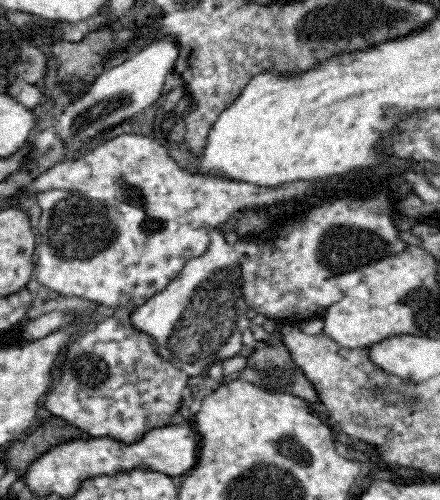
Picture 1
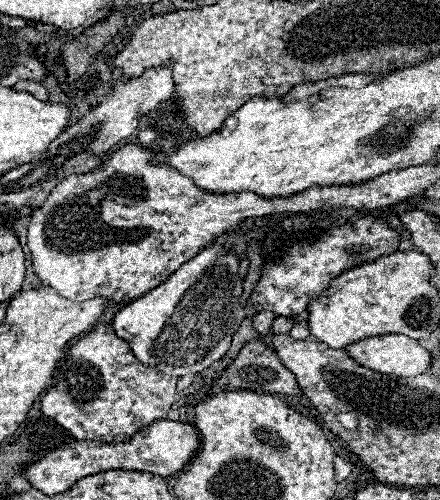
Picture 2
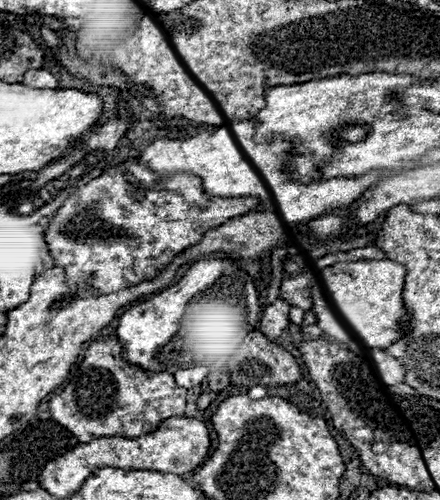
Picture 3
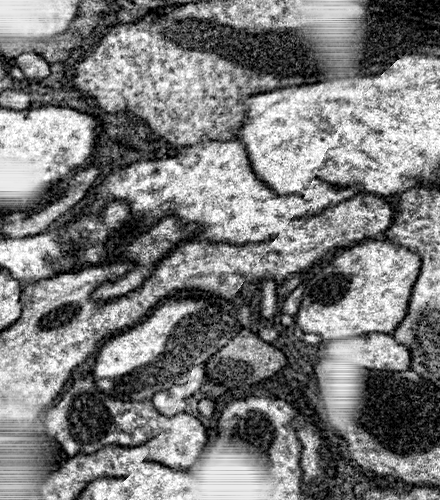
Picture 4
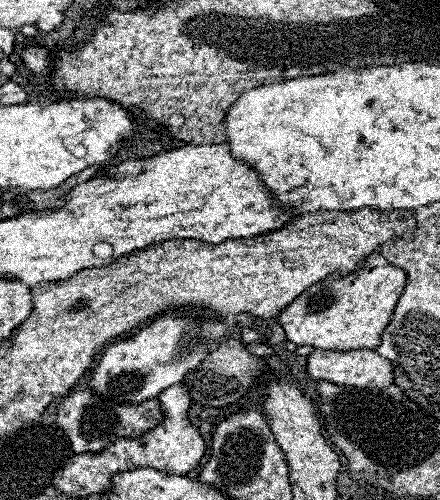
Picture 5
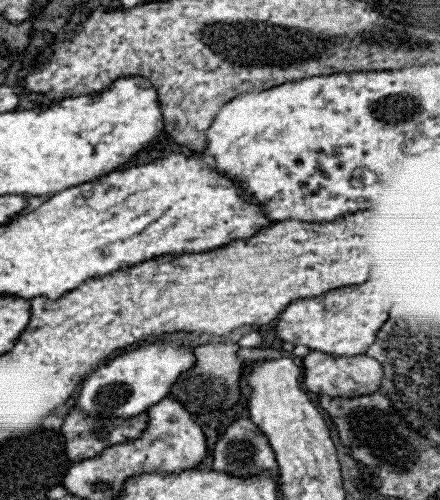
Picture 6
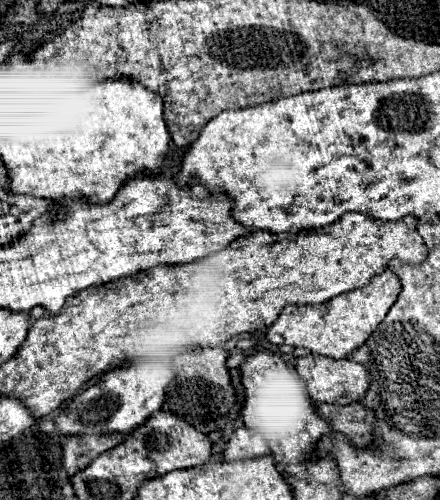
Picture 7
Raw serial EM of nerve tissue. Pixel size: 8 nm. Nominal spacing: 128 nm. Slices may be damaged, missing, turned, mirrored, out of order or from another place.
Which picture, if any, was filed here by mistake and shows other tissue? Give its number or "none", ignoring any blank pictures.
none

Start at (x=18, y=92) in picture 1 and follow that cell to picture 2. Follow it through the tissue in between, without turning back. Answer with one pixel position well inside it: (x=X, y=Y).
(x=33, y=87)

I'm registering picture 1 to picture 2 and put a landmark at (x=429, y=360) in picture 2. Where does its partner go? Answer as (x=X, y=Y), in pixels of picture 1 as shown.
(x=439, y=362)

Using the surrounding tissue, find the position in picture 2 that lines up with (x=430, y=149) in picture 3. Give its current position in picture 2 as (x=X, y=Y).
(x=437, y=145)

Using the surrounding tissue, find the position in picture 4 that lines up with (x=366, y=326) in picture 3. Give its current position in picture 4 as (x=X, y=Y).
(x=389, y=306)

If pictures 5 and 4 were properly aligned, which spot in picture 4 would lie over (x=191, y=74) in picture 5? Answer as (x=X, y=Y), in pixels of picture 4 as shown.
(x=184, y=84)

